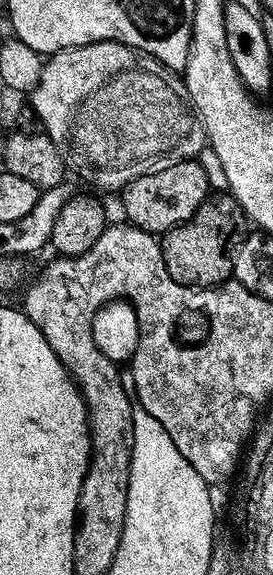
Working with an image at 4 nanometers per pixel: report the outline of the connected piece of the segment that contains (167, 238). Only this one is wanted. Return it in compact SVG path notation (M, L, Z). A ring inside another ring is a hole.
M228 191L210 192L203 203L183 223L171 227L160 238L163 262L171 277L192 289L209 289L233 276L233 251L246 236L247 218L243 207Z

